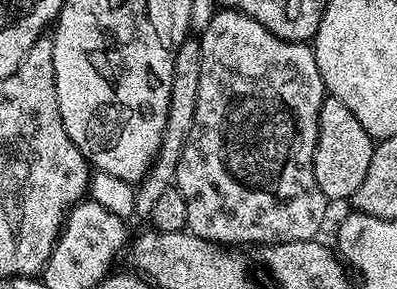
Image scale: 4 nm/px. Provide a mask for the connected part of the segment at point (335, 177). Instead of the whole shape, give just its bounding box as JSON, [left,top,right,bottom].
[314,95,375,202]

